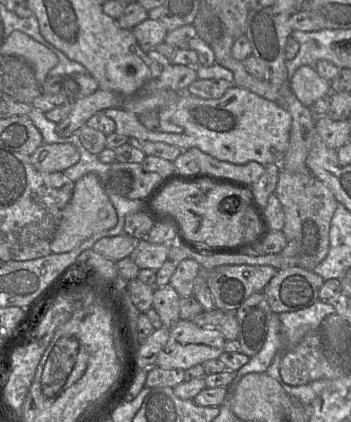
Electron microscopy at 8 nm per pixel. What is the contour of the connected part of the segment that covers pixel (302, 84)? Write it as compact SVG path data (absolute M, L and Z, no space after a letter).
M307 65L295 71L289 84L298 100L307 107L313 106L317 100L331 93L331 83Z

